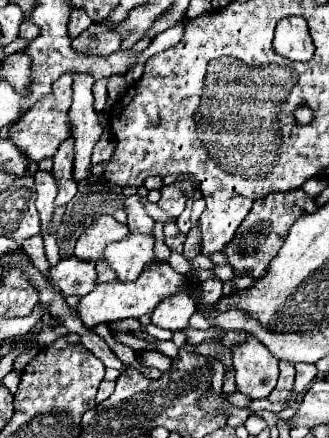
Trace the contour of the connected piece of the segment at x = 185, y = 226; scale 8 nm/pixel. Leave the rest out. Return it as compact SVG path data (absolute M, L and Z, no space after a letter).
M190 197L186 202L186 208L183 213L176 219L176 224L181 233L187 234L191 228L190 223L190 216L191 216L191 209L193 204L193 197Z

